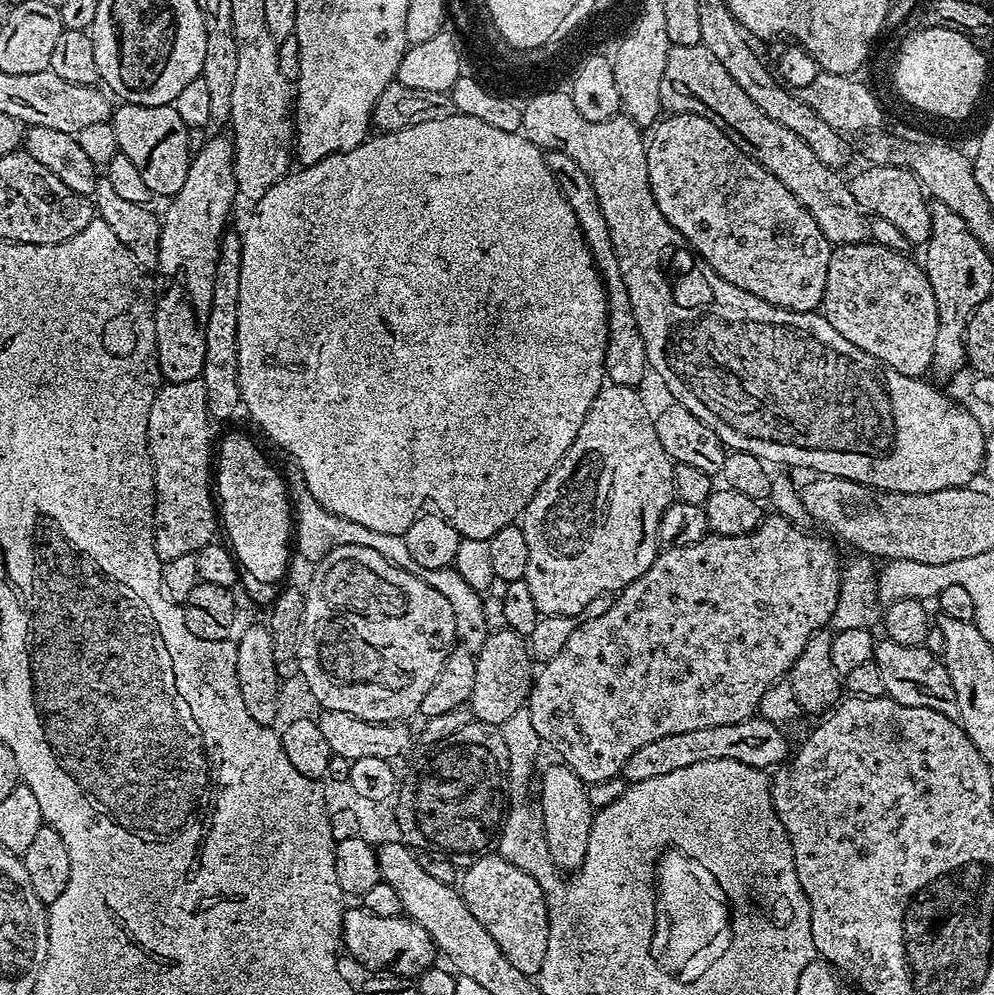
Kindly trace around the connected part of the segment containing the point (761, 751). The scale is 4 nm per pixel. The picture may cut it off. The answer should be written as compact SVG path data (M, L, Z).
M757 714L751 720L734 722L730 726L706 726L703 730L686 730L682 734L654 738L654 742L642 746L642 750L634 750L634 754L626 758L622 776L628 784L637 784L646 782L646 778L658 778L662 774L694 766L694 762L708 762L714 758L730 758L748 766L768 770L773 766L783 765L789 759L790 748L788 752L788 740L784 737L784 732L781 725L772 724Z

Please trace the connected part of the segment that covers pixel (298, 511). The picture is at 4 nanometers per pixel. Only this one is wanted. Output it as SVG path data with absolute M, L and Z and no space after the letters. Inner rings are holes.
M298 470L287 473L287 483L290 485L290 496L294 501L294 548L301 552L311 562L319 562L326 554L330 554L332 548L338 546L370 546L370 550L378 550L382 558L386 558L399 568L405 568L407 572L419 573L421 571L418 562L410 558L410 550L406 550L406 542L403 536L394 534L378 534L378 530L366 530L366 526L358 526L358 522L350 522L341 516L334 516L327 512L308 493L308 487L304 485L302 474Z

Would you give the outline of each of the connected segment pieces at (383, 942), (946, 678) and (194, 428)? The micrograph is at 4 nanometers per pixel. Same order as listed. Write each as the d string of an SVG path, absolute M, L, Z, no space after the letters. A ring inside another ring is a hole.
M363 906L349 907L344 914L344 931L342 933L342 948L349 952L369 973L391 973L394 976L415 978L421 976L427 968L433 967L438 953L436 944L418 926L418 922L401 914L394 918L378 918L378 914L370 914Z
M887 638L876 645L875 662L882 673L884 695L902 706L918 706L926 710L938 710L938 714L958 717L958 698L954 698L954 686L950 686L950 674L946 674L943 659L927 648L911 648Z
M200 378L190 382L165 383L156 392L148 419L148 453L156 483L156 505L152 511L154 550L160 561L179 558L181 554L195 556L202 546L213 543L218 532L218 504L214 499L214 421L207 412L206 388Z

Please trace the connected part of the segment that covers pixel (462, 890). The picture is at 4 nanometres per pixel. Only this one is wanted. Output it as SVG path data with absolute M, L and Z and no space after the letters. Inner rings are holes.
M499 854L480 856L463 869L458 880L460 897L466 902L470 914L486 926L486 934L498 942L498 950L506 954L506 962L512 963L522 974L536 978L546 958L548 937L548 907L544 897L544 885L526 870L518 870L508 859Z

